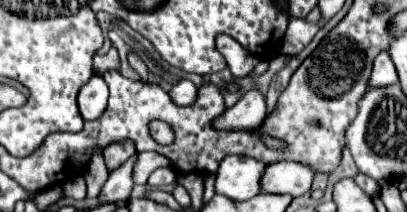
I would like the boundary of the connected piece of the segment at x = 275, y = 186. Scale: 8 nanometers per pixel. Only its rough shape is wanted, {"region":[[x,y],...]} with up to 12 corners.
{"region":[[300,162],[270,164],[262,192],[302,196],[316,172]]}

